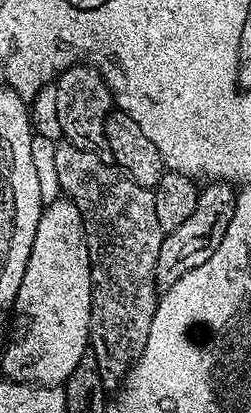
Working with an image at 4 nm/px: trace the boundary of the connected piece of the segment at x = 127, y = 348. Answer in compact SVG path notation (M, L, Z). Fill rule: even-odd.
M60 141L56 145L54 162L60 190L76 206L84 222L84 236L92 262L92 308L88 330L90 350L96 355L105 388L116 389L139 359L146 337L150 337L150 325L154 321L158 302L154 269L158 265L158 249L162 249L166 232L162 225L158 225L152 191L138 185L119 167L101 159L97 152L78 149L73 143Z

